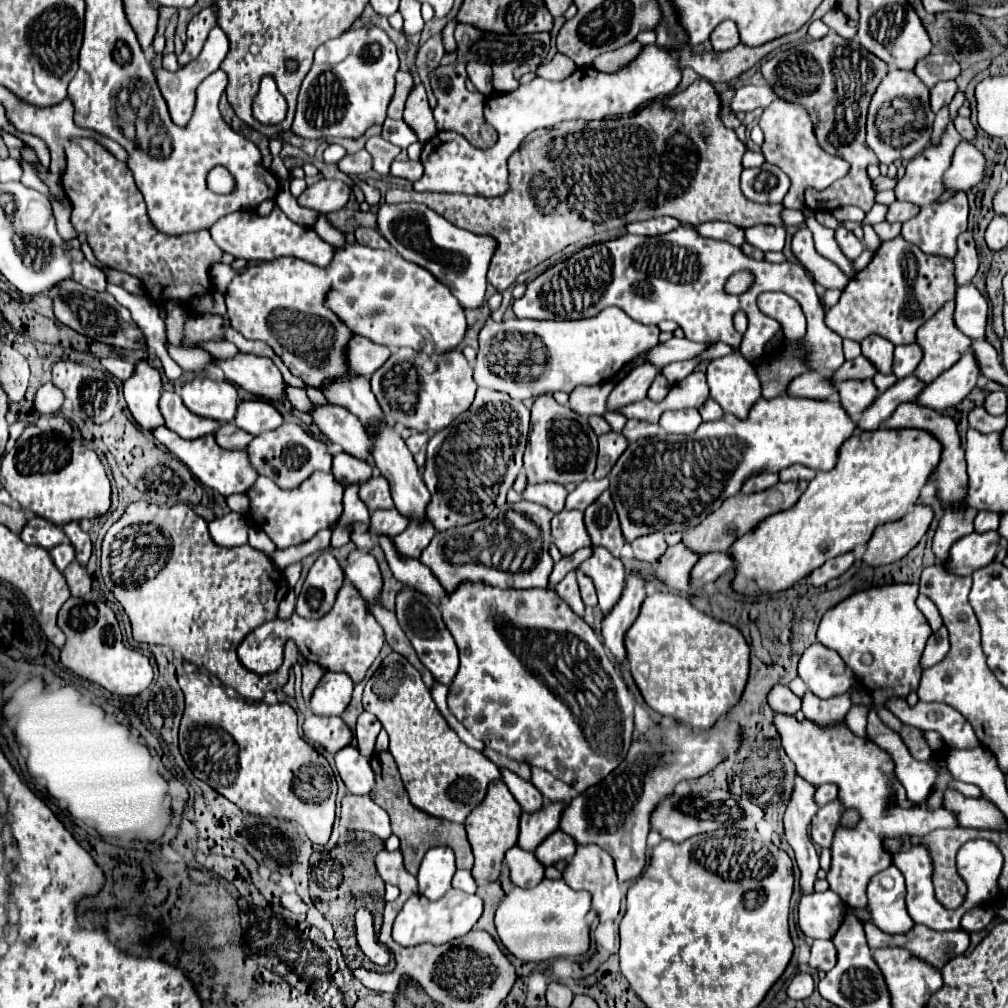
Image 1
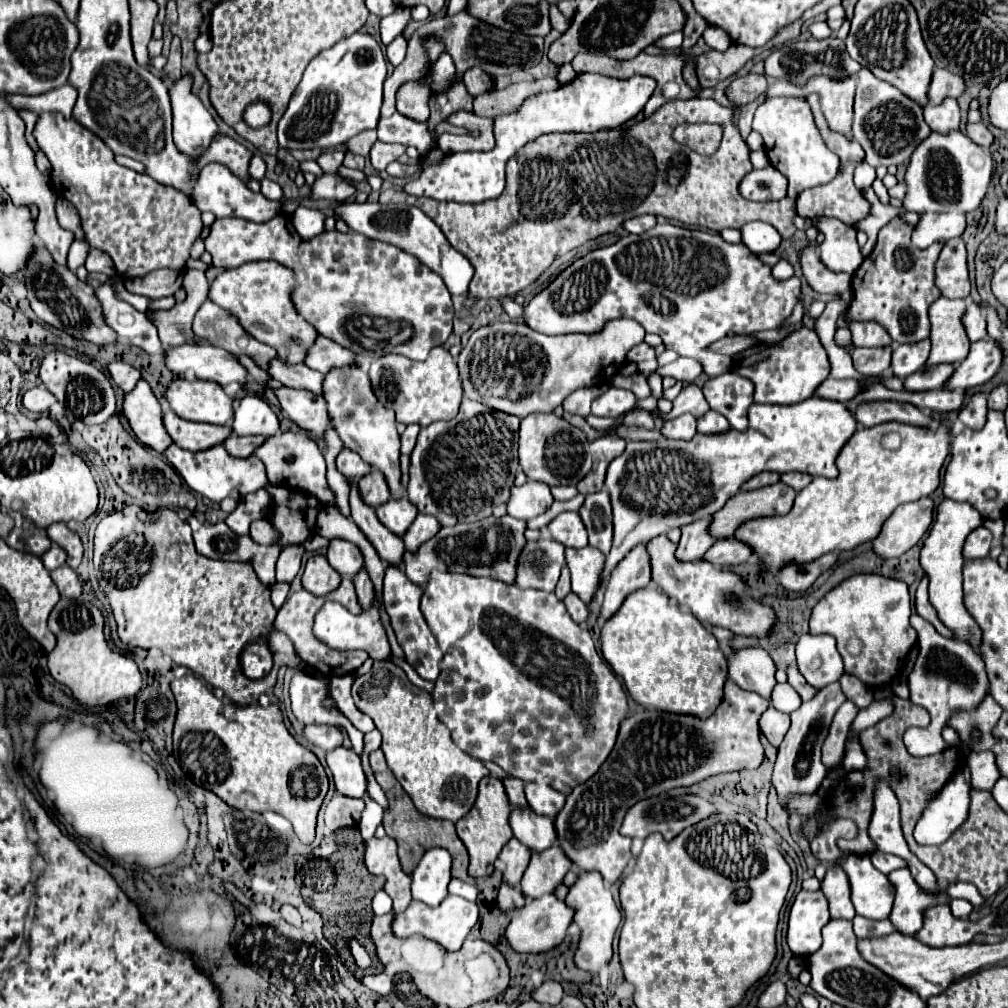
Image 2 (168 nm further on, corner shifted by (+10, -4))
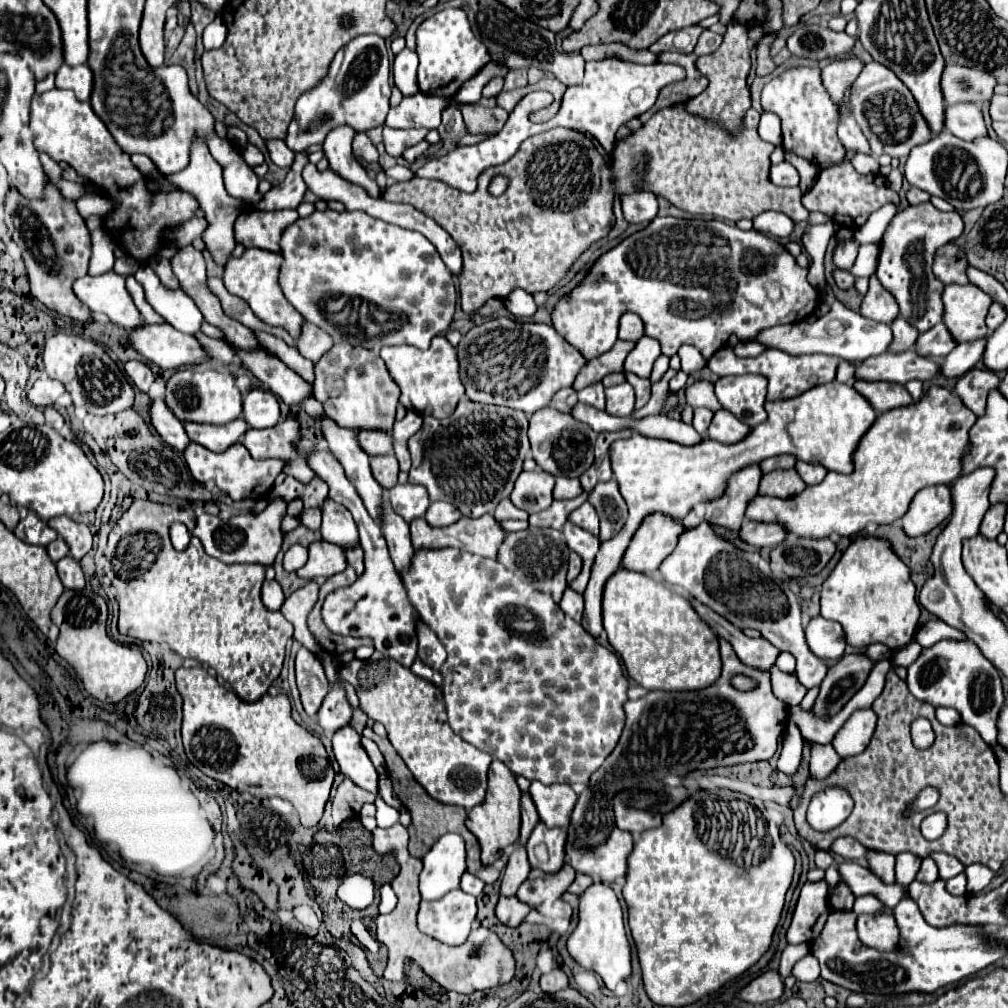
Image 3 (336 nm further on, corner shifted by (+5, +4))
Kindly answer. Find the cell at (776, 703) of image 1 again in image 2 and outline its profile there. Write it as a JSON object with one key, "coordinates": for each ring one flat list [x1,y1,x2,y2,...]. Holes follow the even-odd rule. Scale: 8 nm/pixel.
{"coordinates":[[762,647,738,649,730,653,728,675,736,685,740,685,746,691,754,691,770,699,770,693,776,685,774,673,776,665,768,651,764,651]]}

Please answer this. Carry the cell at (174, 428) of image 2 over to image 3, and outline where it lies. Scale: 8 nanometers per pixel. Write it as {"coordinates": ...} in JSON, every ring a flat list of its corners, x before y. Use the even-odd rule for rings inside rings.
{"coordinates":[[239,417,229,425,197,425,197,423,183,423,191,441,211,449,211,451,225,451,229,445,239,441,249,425]]}

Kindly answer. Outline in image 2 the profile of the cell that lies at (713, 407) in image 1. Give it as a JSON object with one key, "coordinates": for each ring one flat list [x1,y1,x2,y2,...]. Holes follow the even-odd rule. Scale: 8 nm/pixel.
{"coordinates":[[708,411,704,417,698,419,698,431,704,435,714,435,714,433,726,433,730,429,730,423,716,411]]}

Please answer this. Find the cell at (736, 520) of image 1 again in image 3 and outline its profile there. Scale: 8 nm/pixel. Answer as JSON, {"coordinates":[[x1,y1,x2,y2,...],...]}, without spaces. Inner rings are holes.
{"coordinates":[[795,469,789,471,773,471,761,477,759,483,759,495,769,495,769,497,795,497,805,489,805,483,801,477,795,473]]}

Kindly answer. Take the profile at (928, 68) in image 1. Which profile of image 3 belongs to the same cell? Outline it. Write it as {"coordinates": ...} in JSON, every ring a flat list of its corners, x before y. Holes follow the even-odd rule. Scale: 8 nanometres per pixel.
{"coordinates":[[947,65,941,77,941,89,947,105,975,103,981,105,993,97,995,77,961,65]]}

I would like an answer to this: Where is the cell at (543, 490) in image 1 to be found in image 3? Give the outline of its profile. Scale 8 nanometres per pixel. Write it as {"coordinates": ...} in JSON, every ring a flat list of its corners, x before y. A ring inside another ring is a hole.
{"coordinates":[[537,469,537,471,523,471,511,493,511,501,515,507,525,509,527,513,539,513,553,503,553,483,555,477]]}

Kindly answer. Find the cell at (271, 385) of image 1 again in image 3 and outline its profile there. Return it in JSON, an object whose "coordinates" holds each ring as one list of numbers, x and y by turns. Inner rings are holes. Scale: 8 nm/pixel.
{"coordinates":[[169,323,143,325,131,333,131,345,161,369,201,365,211,357,193,335,173,329]]}

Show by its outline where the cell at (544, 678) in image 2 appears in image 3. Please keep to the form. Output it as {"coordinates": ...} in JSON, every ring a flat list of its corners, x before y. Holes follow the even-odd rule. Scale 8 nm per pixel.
{"coordinates":[[423,549,423,551,417,551,413,557,413,563,409,567,409,573,405,573,405,577,403,577,403,583,407,589,409,601,413,603,419,617,437,633,437,637,441,639,441,643,447,649,447,661,441,667,441,675,443,675,441,691,443,691,443,699,445,699,445,707,447,707,447,715,449,715,449,725,455,729,455,733,461,739,465,739,467,743,475,745,477,749,489,753,493,759,503,761,515,775,523,775,529,781,537,779,545,785,569,783,577,795,587,789,588,785,573,783,587,783,589,781,591,773,597,771,603,765,605,757,615,749,615,745,621,737,623,725,625,725,623,705,627,701,629,683,623,675,623,669,621,669,617,655,613,651,605,649,603,645,599,645,597,639,583,629,583,625,579,625,571,617,565,617,565,613,561,613,561,607,547,593,533,589,527,581,521,581,517,575,509,573,503,565,489,561,489,559,483,559,479,555,471,555,467,551,461,551,461,549],[521,607,527,609,529,613,533,613,537,623,541,623,543,637,525,637,525,635,515,631,513,623,507,623,507,621,519,621,519,609]]}

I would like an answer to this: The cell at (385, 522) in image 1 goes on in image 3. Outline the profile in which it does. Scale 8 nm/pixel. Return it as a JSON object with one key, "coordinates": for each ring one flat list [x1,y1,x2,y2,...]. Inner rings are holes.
{"coordinates":[[395,485,393,489,387,491,391,509,401,515,407,523,411,523,415,517,423,517,427,507,429,507,429,497,427,489,421,485]]}

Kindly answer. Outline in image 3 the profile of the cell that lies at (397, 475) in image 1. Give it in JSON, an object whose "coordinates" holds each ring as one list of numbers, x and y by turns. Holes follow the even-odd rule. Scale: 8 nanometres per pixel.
{"coordinates":[[337,343,315,365,315,399,323,403,325,415,343,429,381,429,393,433,395,409,399,403,399,387,389,377,383,359,369,349]]}

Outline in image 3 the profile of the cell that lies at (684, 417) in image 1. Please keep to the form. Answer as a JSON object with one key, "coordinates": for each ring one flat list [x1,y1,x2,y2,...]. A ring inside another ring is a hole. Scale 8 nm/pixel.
{"coordinates":[[697,409,695,411,693,429,697,429,697,433,701,433,701,437,707,435,707,427,711,423,711,417,713,417,713,411,709,411,709,409]]}

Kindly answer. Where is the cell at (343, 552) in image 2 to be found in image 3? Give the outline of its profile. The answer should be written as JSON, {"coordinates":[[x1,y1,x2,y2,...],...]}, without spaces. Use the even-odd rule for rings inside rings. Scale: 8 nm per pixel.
{"coordinates":[[327,499,321,509,323,509,323,523,321,523,319,531,321,531,323,539,339,545,341,549,357,547,359,535,357,535,357,525,355,525,351,513,343,505,339,505,331,499]]}

